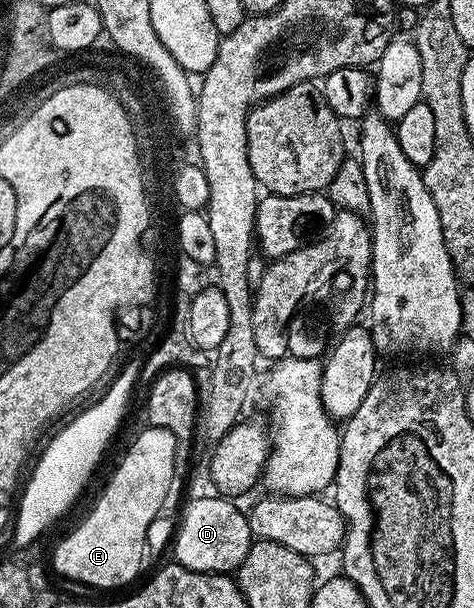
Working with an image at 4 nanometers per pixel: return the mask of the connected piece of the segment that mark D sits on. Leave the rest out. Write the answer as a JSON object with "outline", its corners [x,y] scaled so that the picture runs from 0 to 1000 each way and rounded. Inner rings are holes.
{"outline":[[[483,819],[409,821],[388,837],[376,880],[367,893],[369,924],[397,938],[420,942],[489,942],[504,936],[511,921],[519,919],[536,888],[527,873],[521,845],[496,832]]]}

